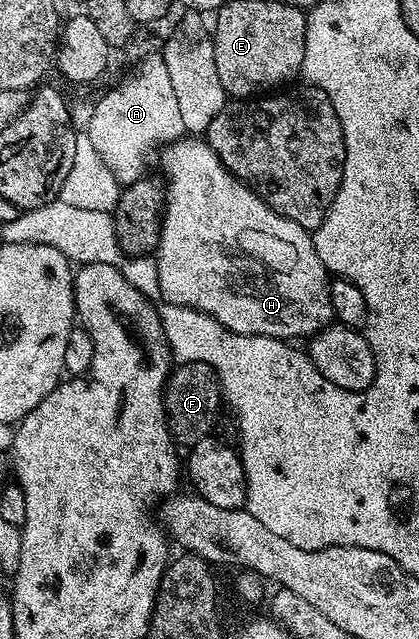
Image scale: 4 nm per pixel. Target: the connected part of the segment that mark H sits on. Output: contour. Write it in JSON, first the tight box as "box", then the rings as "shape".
{"box":[156,137,334,341],"shape":[[[181,137],[173,140],[169,145],[163,146],[161,151],[163,171],[161,174],[164,176],[166,184],[166,209],[162,213],[162,236],[158,242],[156,262],[158,265],[158,284],[162,290],[163,300],[168,303],[191,307],[196,312],[201,312],[202,315],[211,315],[218,320],[219,327],[226,327],[241,335],[267,335],[273,339],[298,341],[294,339],[304,338],[303,340],[305,340],[307,337],[313,337],[318,332],[331,326],[334,319],[334,310],[330,300],[331,280],[326,279],[328,267],[327,264],[322,262],[322,256],[316,253],[311,232],[306,231],[300,225],[296,225],[296,221],[292,221],[272,210],[264,202],[262,196],[254,190],[253,186],[235,179],[233,173],[222,164],[220,157],[210,148],[210,144],[206,142],[205,138]]]}

